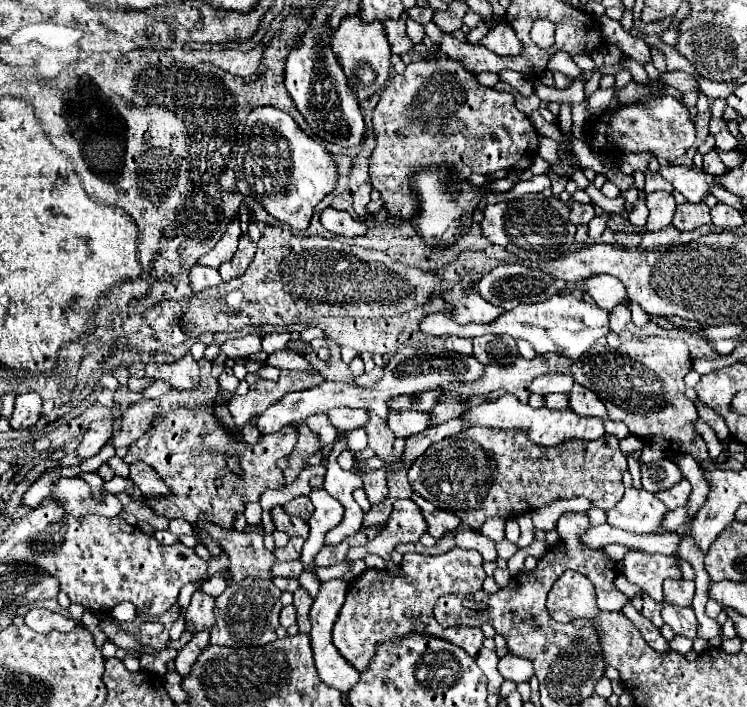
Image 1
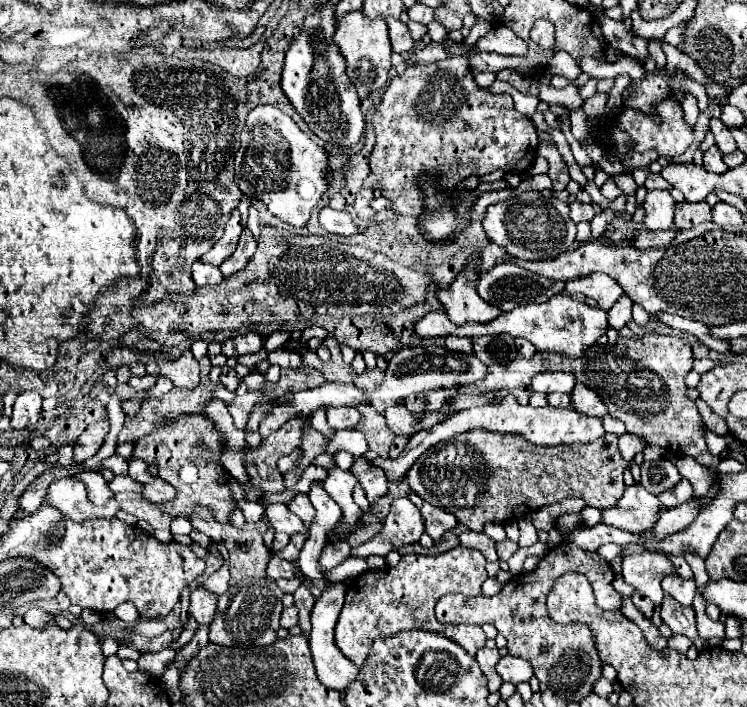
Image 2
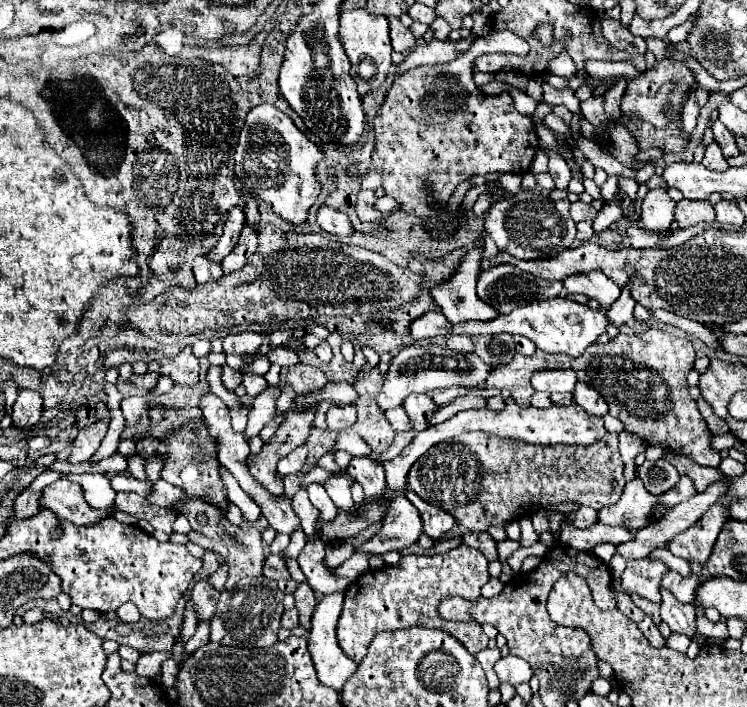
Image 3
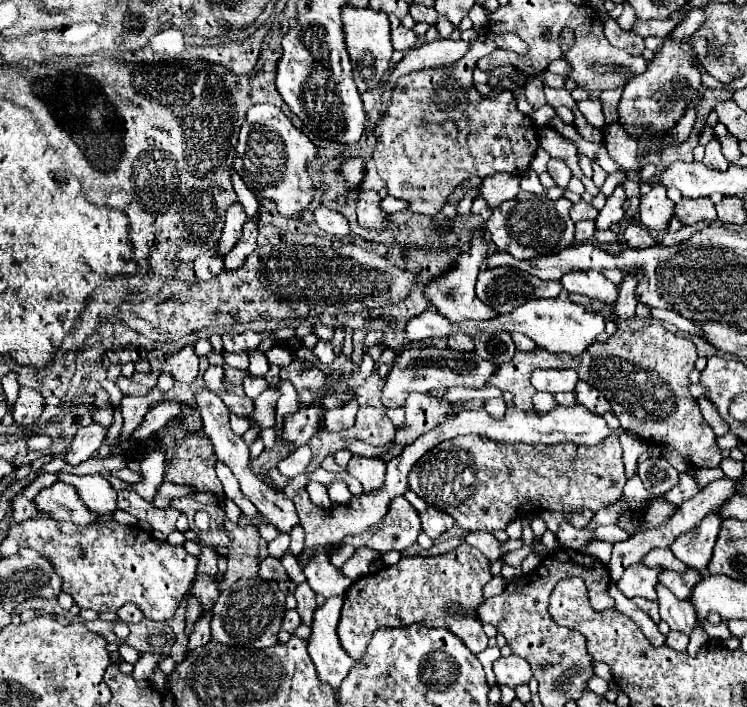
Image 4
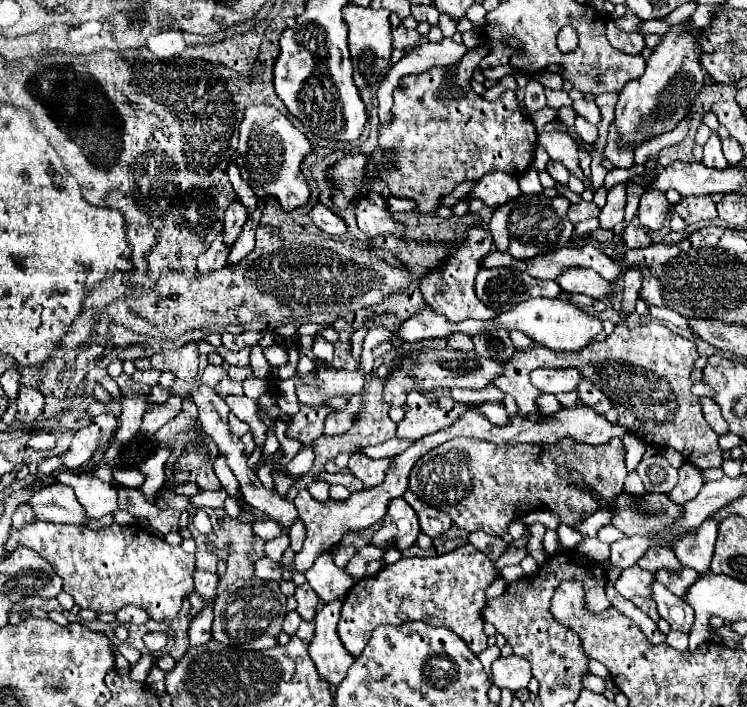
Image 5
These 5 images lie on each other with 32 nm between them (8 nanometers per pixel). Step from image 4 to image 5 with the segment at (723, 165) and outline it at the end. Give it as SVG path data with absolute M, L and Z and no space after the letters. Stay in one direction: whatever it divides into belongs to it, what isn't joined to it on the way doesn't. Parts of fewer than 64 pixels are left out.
M712 134L710 140L706 142L702 162L704 162L708 168L716 168L716 170L724 170L724 168L730 166L730 164L726 162L724 154L722 154L722 146L720 146L720 140L716 138L716 134Z

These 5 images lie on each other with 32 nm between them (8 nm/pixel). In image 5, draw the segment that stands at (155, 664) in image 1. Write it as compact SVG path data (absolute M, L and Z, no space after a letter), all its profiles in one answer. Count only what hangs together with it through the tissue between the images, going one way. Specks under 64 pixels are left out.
M142 654L142 658L132 666L130 678L136 680L136 682L144 682L144 680L148 678L150 668L154 666L154 662L156 662L156 656L152 656L152 654Z

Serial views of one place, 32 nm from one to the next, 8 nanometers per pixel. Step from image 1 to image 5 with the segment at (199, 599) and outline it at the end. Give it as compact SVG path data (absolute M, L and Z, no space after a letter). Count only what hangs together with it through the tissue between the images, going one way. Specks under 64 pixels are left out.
M200 570L194 572L194 592L198 592L206 604L210 604L216 598L216 584L218 584L216 574Z

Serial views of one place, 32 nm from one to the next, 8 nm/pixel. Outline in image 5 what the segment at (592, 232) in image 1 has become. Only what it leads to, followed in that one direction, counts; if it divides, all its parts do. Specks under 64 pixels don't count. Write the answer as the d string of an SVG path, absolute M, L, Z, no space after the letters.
M618 184L616 188L612 188L612 192L608 192L606 206L600 210L600 216L598 216L600 228L606 230L620 224L624 220L624 206L626 206L624 184Z

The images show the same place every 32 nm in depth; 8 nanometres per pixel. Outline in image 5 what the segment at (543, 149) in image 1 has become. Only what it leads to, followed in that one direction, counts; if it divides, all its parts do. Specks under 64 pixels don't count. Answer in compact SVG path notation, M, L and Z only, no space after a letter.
M550 160L548 162L548 168L546 168L548 172L550 172L550 176L558 182L558 184L562 184L562 186L566 186L568 184L568 178L570 178L570 172L568 172L568 168L562 164L562 162L556 162L556 160Z

